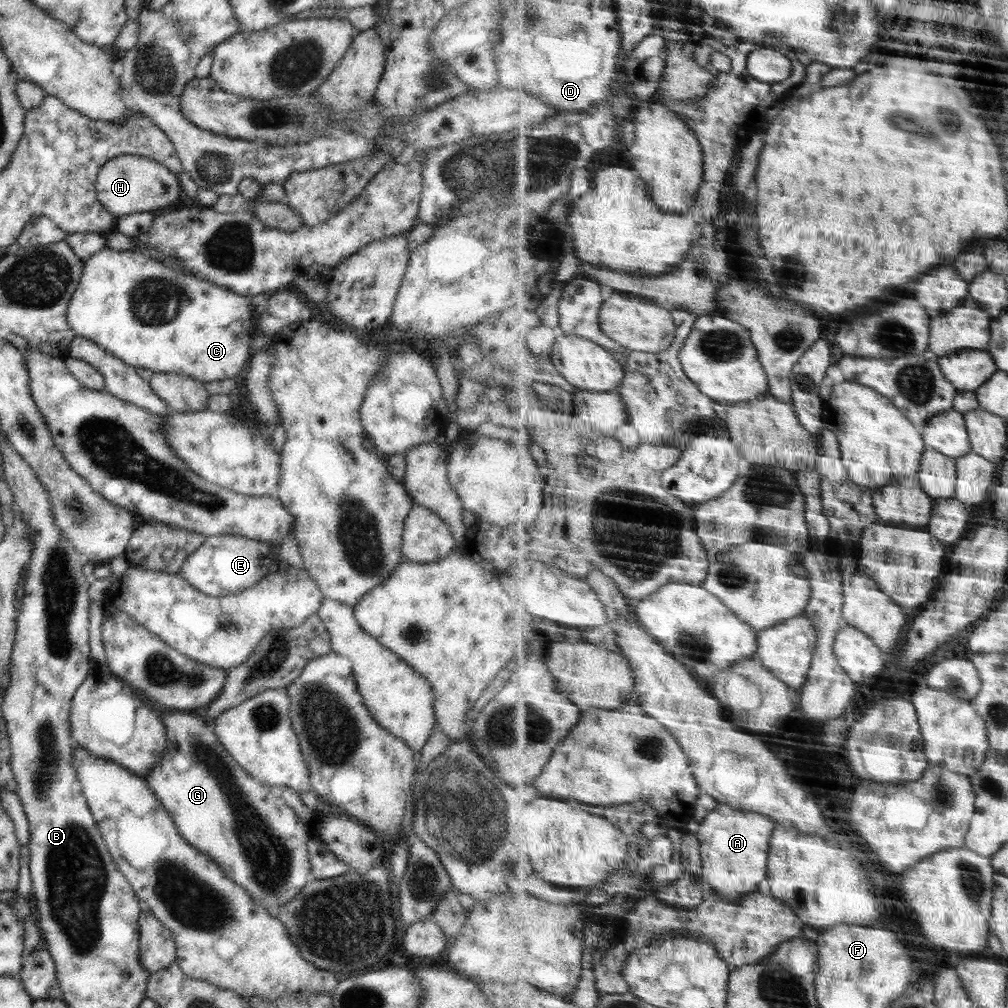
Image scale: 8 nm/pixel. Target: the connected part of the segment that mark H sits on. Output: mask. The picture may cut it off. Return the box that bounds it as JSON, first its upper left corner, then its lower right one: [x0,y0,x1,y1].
[95,155,184,218]

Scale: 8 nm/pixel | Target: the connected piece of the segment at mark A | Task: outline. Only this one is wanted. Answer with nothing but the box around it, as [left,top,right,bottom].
[698,803,779,901]

